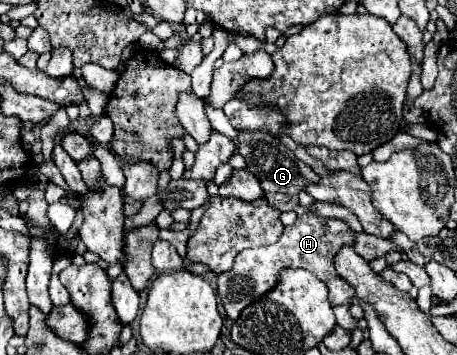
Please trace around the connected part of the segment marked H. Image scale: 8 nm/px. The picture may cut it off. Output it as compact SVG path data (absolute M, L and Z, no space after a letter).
M314 212L300 216L292 226L284 228L282 238L272 246L260 246L244 250L236 256L234 266L218 274L218 296L230 320L236 320L240 312L254 300L262 298L278 284L278 274L286 268L304 268L314 272L330 288L330 304L348 304L354 296L354 288L340 278L334 268L334 256L342 246L354 246L354 230L338 218L322 218Z

